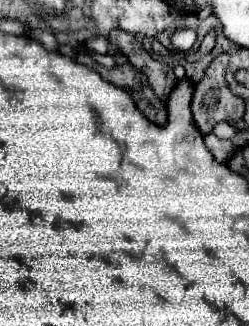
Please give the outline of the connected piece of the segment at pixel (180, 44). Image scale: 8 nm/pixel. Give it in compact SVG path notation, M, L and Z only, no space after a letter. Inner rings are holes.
M185 28L185 30L177 30L177 32L171 36L171 44L173 44L175 50L187 52L187 50L193 48L195 38L197 38L197 32L191 30L191 28Z

